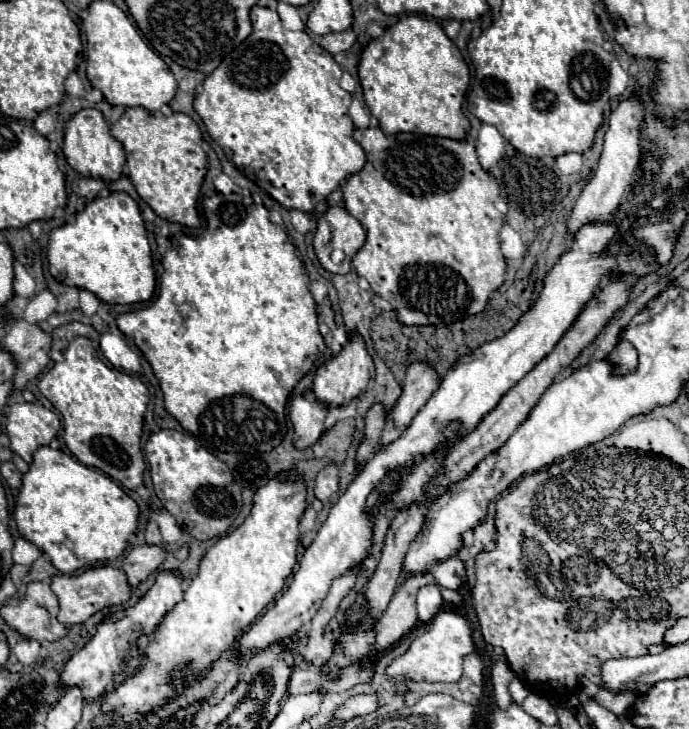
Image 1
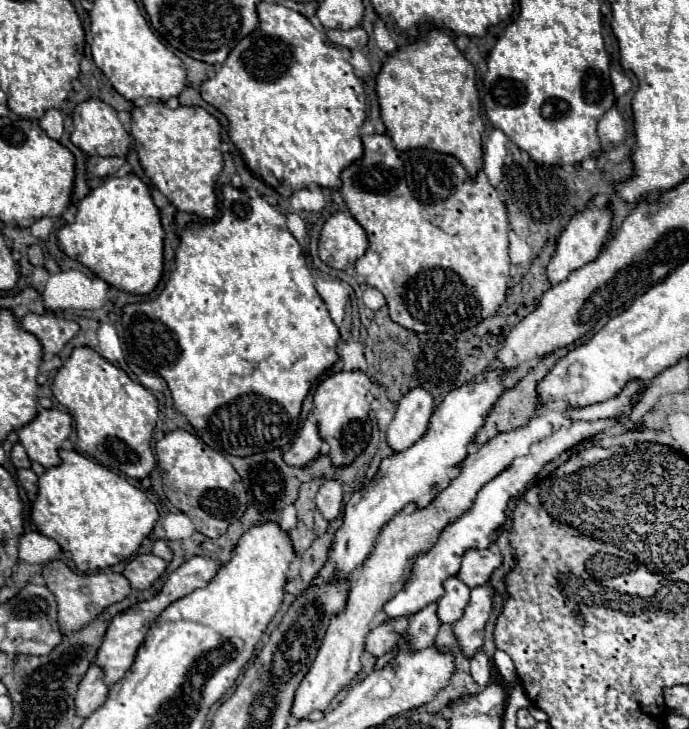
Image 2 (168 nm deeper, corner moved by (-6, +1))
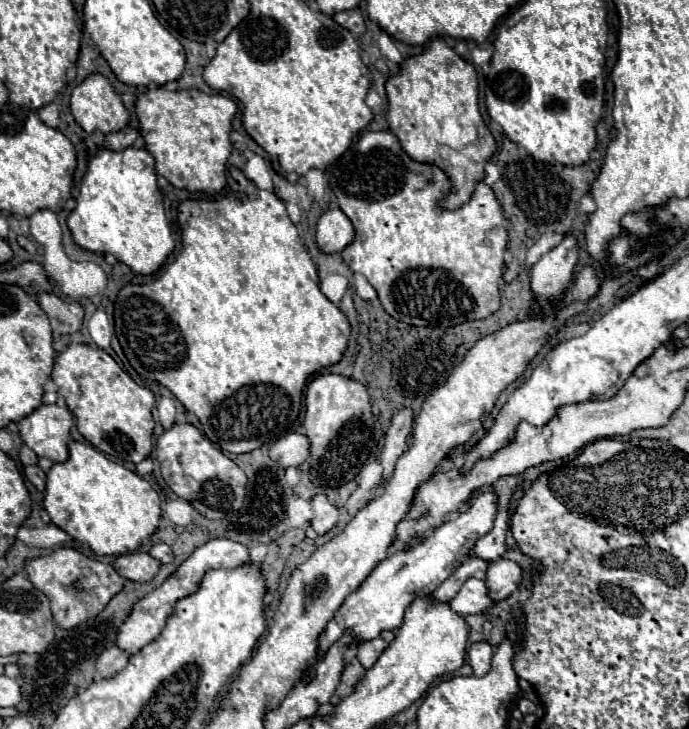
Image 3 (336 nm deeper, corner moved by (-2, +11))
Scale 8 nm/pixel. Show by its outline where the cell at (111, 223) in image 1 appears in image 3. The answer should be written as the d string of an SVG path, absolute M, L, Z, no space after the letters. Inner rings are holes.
M100 148L96 156L88 162L88 172L82 178L80 186L80 202L76 200L76 208L70 212L66 220L72 240L90 252L96 254L112 254L122 264L132 268L136 274L154 274L168 258L168 254L174 250L174 240L164 216L162 208L162 194L156 184L156 172L154 172L154 158L146 150L126 148L124 152L112 152Z

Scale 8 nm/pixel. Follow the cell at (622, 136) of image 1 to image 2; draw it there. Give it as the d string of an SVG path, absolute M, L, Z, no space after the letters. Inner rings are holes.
M590 202L584 212L576 214L576 216L570 220L570 224L564 228L564 232L560 234L560 244L556 246L556 252L554 252L552 260L550 260L550 264L546 266L548 282L550 282L550 284L558 284L558 282L566 280L572 270L582 268L584 264L592 262L592 260L598 256L598 252L602 250L602 246L604 246L608 228L610 228L610 210L608 210L608 208L596 208L596 206Z

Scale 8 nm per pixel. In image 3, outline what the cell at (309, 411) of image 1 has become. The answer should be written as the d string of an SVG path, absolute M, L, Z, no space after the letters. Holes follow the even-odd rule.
M290 432L270 448L270 456L278 464L284 464L284 468L300 466L310 458L310 440L302 432Z

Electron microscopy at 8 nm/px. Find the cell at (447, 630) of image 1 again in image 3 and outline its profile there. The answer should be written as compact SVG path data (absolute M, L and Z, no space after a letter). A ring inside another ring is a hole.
M506 558L490 562L486 570L486 578L484 578L488 596L492 602L500 602L508 598L518 588L520 580L522 580L522 570L518 568L516 562Z

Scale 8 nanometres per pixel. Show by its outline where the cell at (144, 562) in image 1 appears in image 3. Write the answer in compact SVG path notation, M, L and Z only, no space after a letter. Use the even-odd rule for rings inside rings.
M132 552L132 554L118 556L114 568L128 580L148 582L158 574L160 562L152 558L148 552Z

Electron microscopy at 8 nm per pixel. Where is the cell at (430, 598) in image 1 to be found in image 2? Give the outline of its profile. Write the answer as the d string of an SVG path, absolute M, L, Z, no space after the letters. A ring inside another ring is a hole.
M448 578L444 582L444 596L438 600L438 616L442 622L458 622L464 614L464 608L470 602L470 588L460 578Z

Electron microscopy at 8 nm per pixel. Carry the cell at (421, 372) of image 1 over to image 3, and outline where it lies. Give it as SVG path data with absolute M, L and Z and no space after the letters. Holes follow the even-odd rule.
M402 406L390 420L388 432L386 432L386 444L382 450L382 466L384 466L384 482L390 480L394 464L406 450L408 436L412 434L412 424L414 424L414 412L408 406Z

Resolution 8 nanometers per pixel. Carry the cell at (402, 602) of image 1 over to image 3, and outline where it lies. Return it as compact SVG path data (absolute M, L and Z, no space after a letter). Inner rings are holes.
M384 634L378 636L378 638L374 638L374 640L362 642L362 644L358 646L358 660L362 662L362 666L364 666L364 668L370 668L370 666L378 660L380 652L384 652L384 648L386 648L388 644L390 644L390 638L386 638Z

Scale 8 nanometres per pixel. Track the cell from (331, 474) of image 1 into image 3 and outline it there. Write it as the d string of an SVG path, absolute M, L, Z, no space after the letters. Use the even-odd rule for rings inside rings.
M316 494L312 498L312 508L314 508L312 528L318 534L326 534L330 528L336 526L336 522L338 522L338 508L328 500L326 494Z

